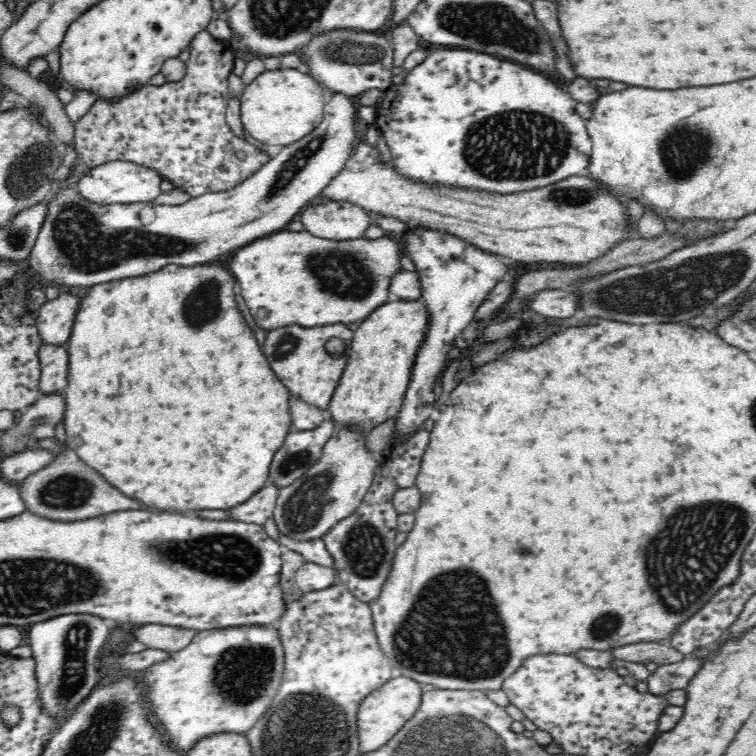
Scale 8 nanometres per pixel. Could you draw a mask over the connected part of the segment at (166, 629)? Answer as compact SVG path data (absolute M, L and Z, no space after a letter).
M147 624L138 626L132 633L134 638L145 644L148 649L160 648L174 653L188 646L197 631L163 624Z

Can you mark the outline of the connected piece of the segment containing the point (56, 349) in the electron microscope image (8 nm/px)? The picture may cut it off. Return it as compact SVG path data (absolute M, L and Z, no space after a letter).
M43 344L38 352L41 367L39 392L43 396L64 396L67 386L66 372L69 370L69 353L65 346Z

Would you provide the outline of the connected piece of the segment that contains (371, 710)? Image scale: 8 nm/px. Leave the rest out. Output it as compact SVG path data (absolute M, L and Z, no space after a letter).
M399 676L391 678L380 690L374 690L368 698L362 700L358 706L356 724L358 727L358 740L362 753L372 752L384 746L388 740L402 728L402 725L420 706L421 684L414 679Z

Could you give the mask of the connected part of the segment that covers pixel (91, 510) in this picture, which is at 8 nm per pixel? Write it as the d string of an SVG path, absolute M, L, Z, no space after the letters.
M67 447L62 449L62 456L56 458L48 468L27 476L19 484L19 489L27 510L38 516L62 522L96 518L123 510L150 510L148 506L142 506L142 502L126 498L120 490L114 490L110 482L106 482L94 468L86 466L86 462L82 462L82 459Z

